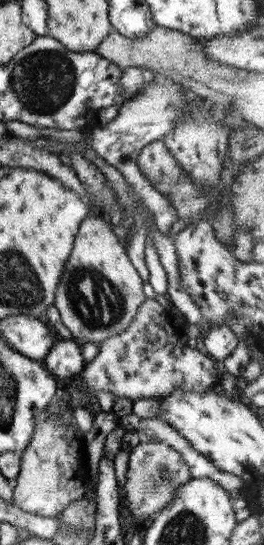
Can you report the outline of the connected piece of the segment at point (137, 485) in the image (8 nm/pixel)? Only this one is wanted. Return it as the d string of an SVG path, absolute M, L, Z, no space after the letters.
M141 440L130 451L124 485L125 503L127 509L130 509L129 513L141 521L154 520L158 513L173 501L176 489L191 478L193 477L189 473L189 466L173 447L159 440L155 442Z

